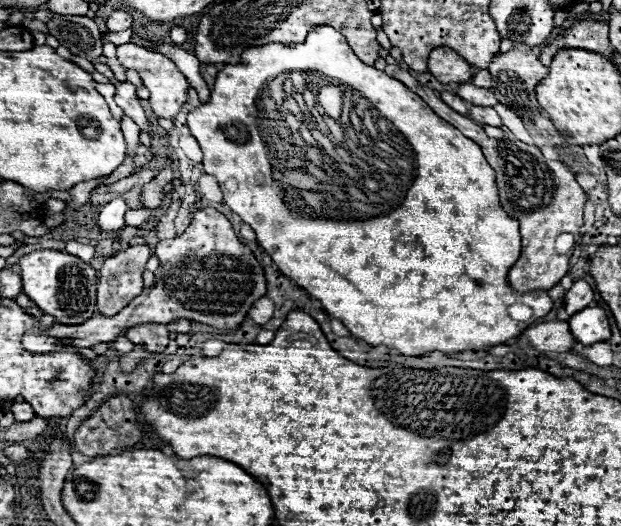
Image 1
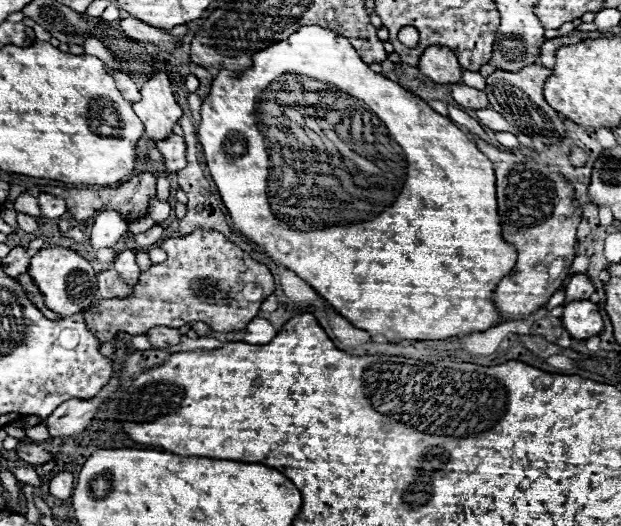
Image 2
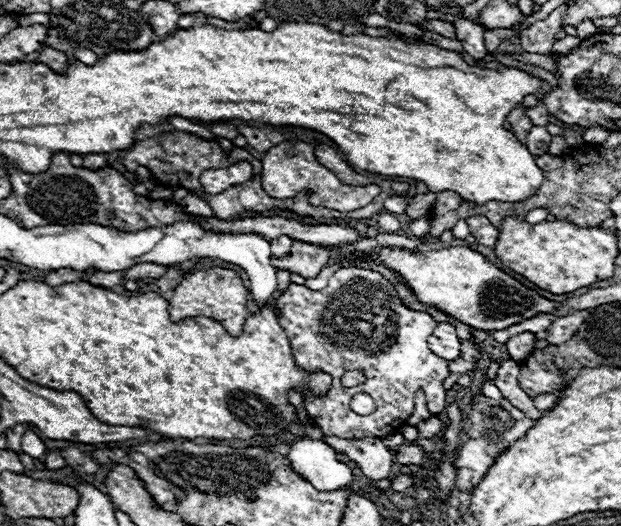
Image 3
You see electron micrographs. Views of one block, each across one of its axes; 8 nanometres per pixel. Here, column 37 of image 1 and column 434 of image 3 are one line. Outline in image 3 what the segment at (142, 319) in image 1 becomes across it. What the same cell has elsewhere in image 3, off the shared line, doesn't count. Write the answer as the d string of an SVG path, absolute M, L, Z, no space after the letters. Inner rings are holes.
M438 322L436 332L428 338L428 346L436 356L442 356L444 360L456 360L460 356L460 338L456 336L456 328L448 322Z

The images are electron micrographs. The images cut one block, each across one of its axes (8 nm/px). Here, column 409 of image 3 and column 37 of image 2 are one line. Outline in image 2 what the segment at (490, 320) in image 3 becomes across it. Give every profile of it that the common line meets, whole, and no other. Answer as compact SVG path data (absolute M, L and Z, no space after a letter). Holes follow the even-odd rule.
M54 246L54 248L38 250L36 256L32 256L32 260L30 260L28 272L34 278L40 292L44 294L46 306L60 316L78 314L86 306L90 306L90 302L96 298L96 284L94 284L96 272L94 272L92 264L70 248Z

